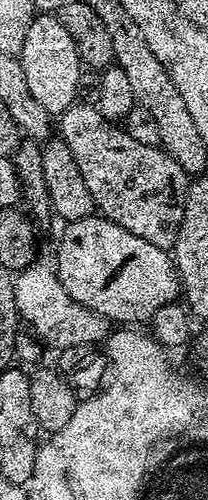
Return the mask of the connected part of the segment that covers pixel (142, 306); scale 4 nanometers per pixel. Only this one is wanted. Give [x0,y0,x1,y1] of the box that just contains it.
[54,213,182,325]

